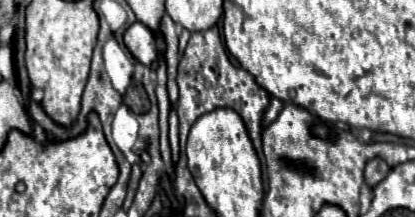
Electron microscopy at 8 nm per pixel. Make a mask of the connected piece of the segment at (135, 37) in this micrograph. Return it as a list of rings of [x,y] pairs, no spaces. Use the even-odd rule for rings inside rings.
[[[133,23],[131,27],[127,27],[125,31],[125,45],[131,51],[131,55],[143,63],[145,67],[149,67],[155,59],[157,59],[157,49],[155,49],[155,37],[153,33],[141,25],[141,23]]]

